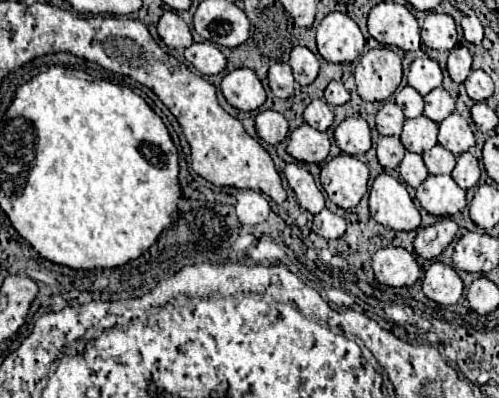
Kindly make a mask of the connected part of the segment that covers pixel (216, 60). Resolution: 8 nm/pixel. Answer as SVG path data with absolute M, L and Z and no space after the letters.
M198 42L184 50L184 58L202 74L220 74L226 68L226 56L210 42Z

